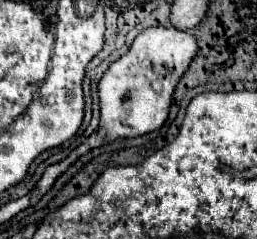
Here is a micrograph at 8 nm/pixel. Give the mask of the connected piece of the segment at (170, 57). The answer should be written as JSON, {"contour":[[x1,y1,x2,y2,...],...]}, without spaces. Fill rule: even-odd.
{"contour":[[147,27,143,29,131,49,111,63,107,73,99,81,99,97,101,97,101,123,93,135,87,137,85,143,81,143,75,151,71,151,69,157,63,161,49,165,39,179,35,187,35,195,45,195,55,179,83,153,91,151,93,147,99,147,103,143,115,141,117,137,139,137,143,133,159,129,169,115,169,107,173,101,173,91,179,83,179,79,189,69,189,63,197,57,197,39,189,31,177,31,171,27]]}

